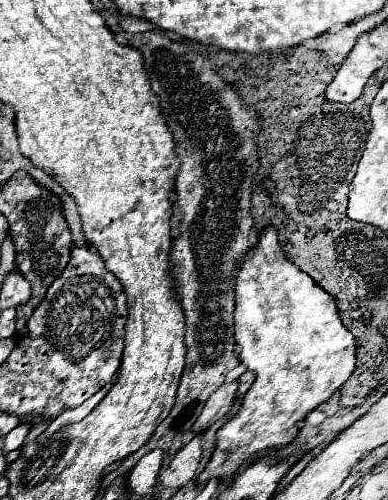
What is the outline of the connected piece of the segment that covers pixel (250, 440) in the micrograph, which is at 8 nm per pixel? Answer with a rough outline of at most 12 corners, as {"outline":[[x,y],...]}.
{"outline":[[263,232],[237,270],[255,374],[199,484],[291,444],[355,370],[333,296]]}

